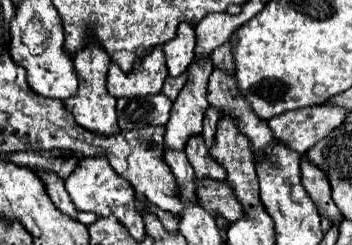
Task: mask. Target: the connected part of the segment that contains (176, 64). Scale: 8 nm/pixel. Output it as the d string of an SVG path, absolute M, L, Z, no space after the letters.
M180 24L176 36L162 46L164 56L166 56L166 66L170 76L180 76L182 72L188 70L192 58L194 58L194 26L192 24Z

